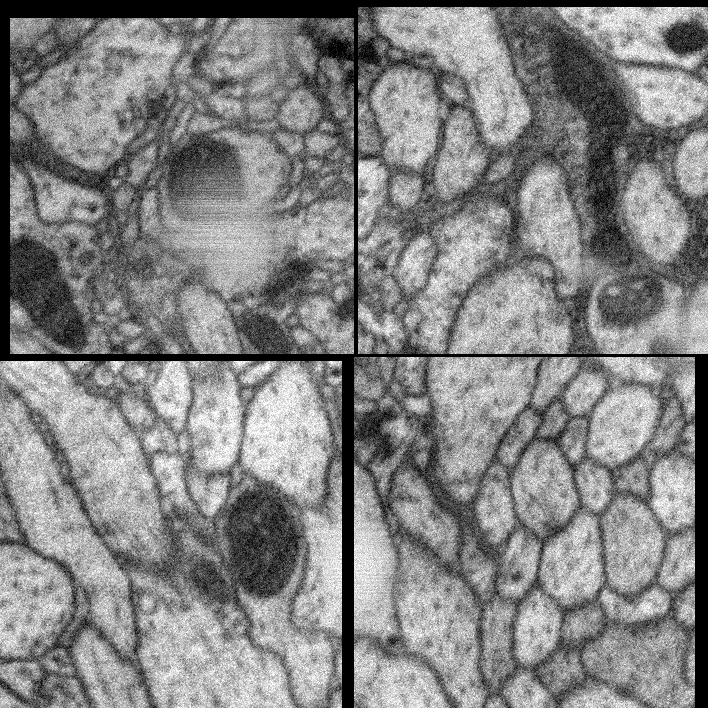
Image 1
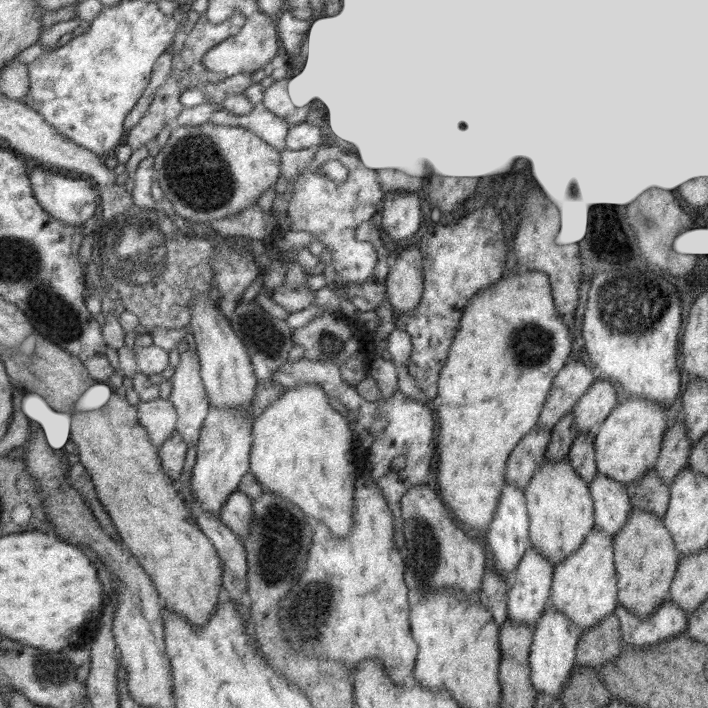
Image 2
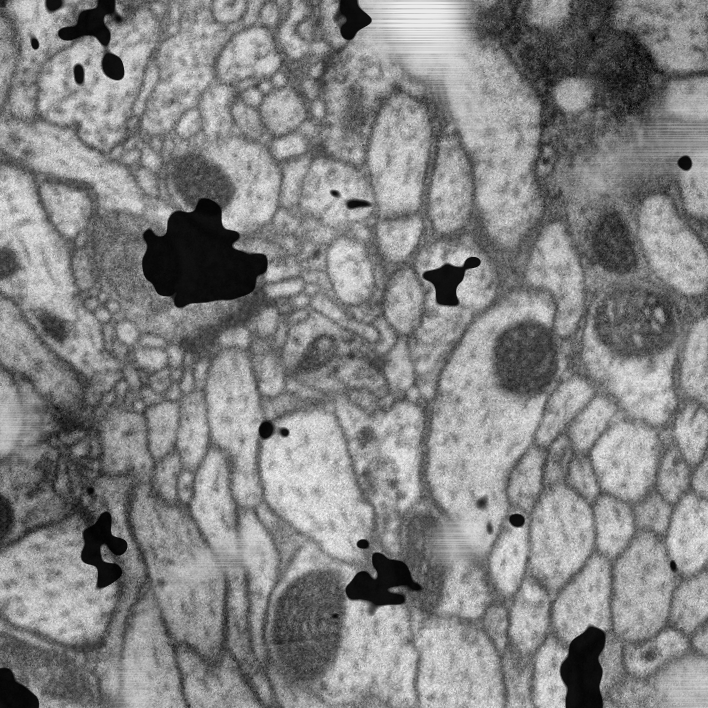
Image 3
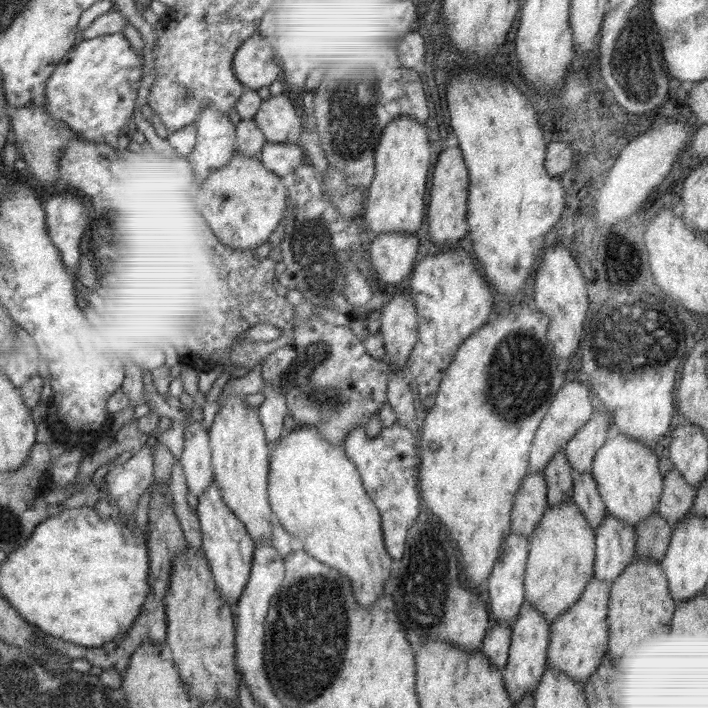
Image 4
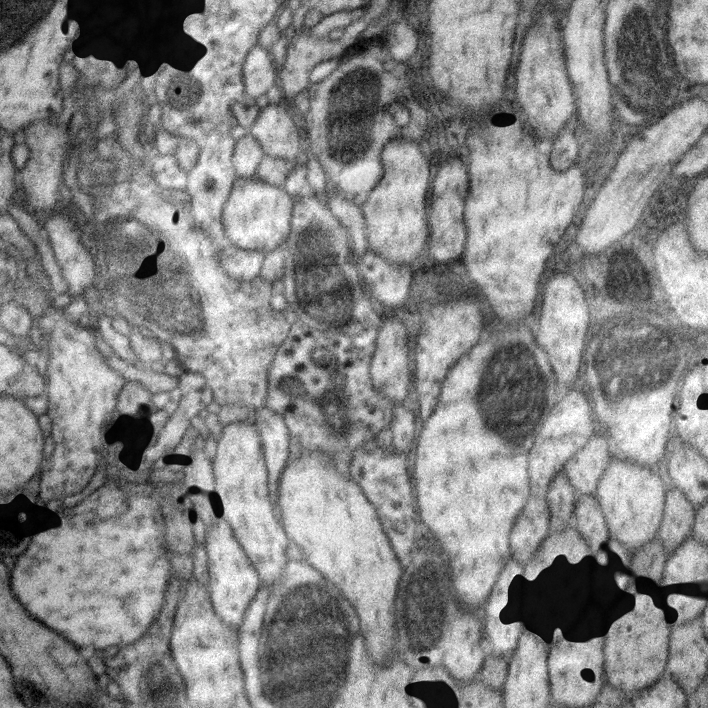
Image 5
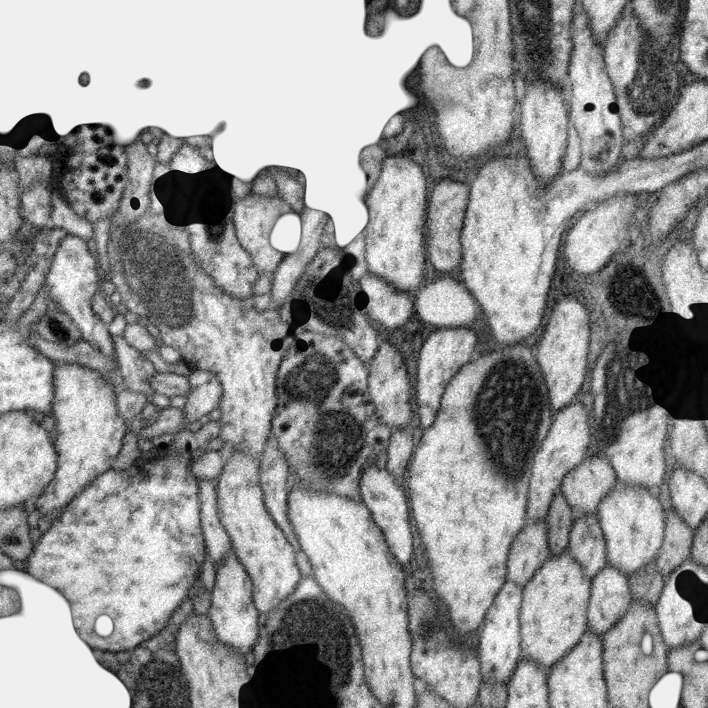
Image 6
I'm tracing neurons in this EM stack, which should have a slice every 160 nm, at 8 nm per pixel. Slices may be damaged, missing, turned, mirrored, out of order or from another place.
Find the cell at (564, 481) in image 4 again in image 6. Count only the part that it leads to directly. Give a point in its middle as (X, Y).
(559, 517)

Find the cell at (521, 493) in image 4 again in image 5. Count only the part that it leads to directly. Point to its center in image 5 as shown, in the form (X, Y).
(532, 523)

